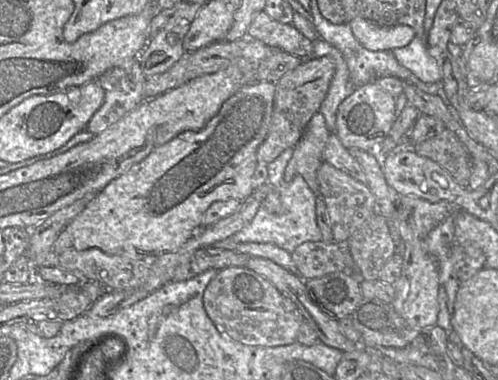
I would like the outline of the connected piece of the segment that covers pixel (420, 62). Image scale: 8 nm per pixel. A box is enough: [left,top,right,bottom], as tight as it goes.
[392,35,441,90]

